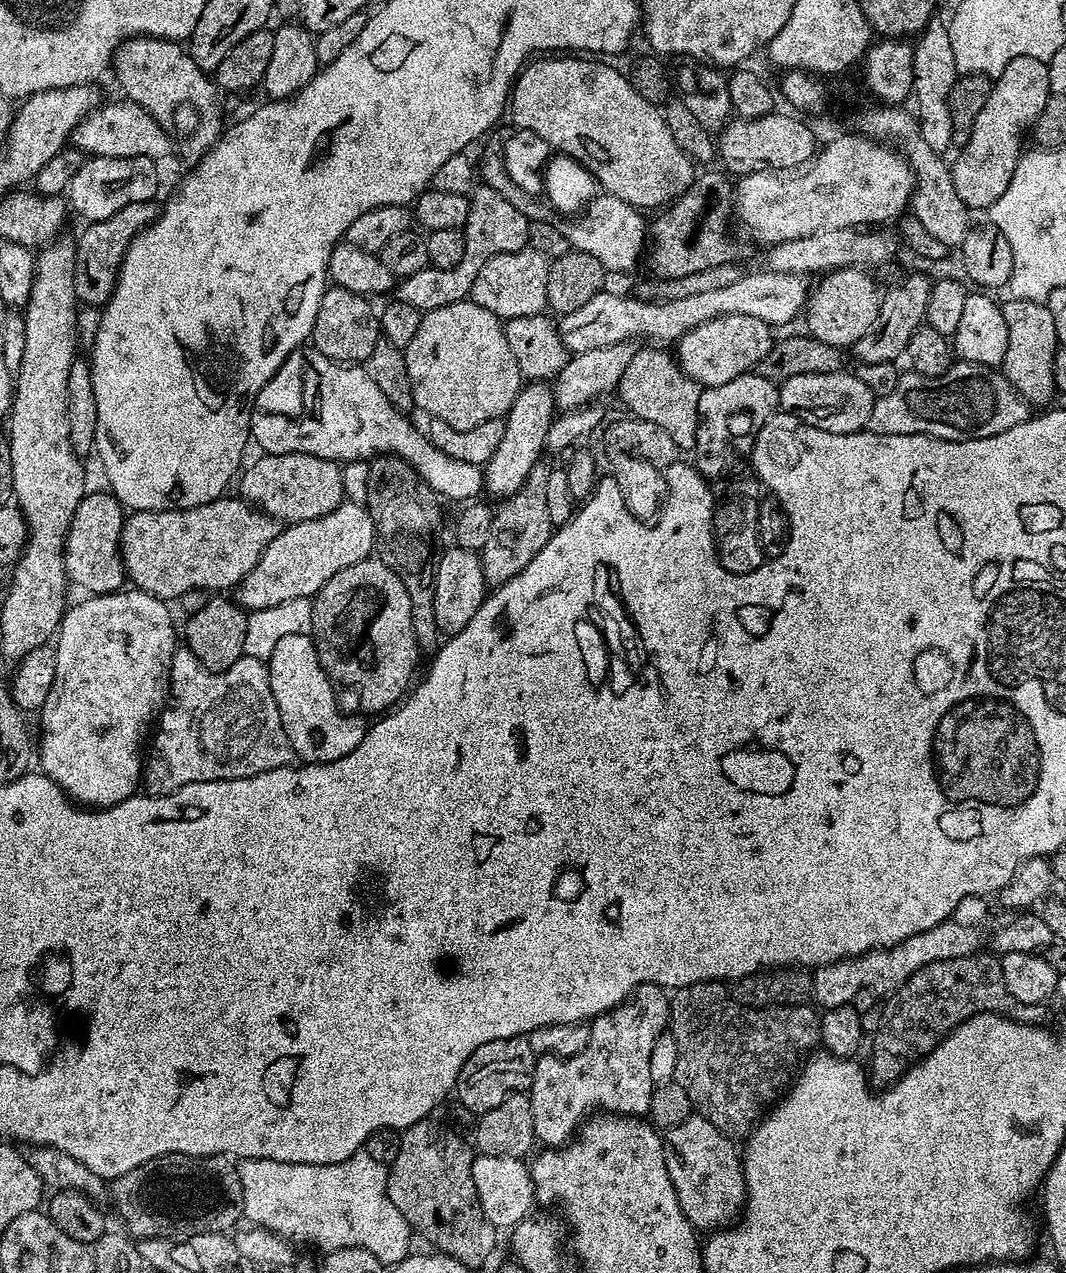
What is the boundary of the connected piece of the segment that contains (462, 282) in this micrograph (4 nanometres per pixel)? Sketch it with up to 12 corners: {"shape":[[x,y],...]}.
{"shape":[[481,183],[453,268],[403,277],[395,299],[422,314],[469,299],[490,258],[529,247],[521,212]]}

